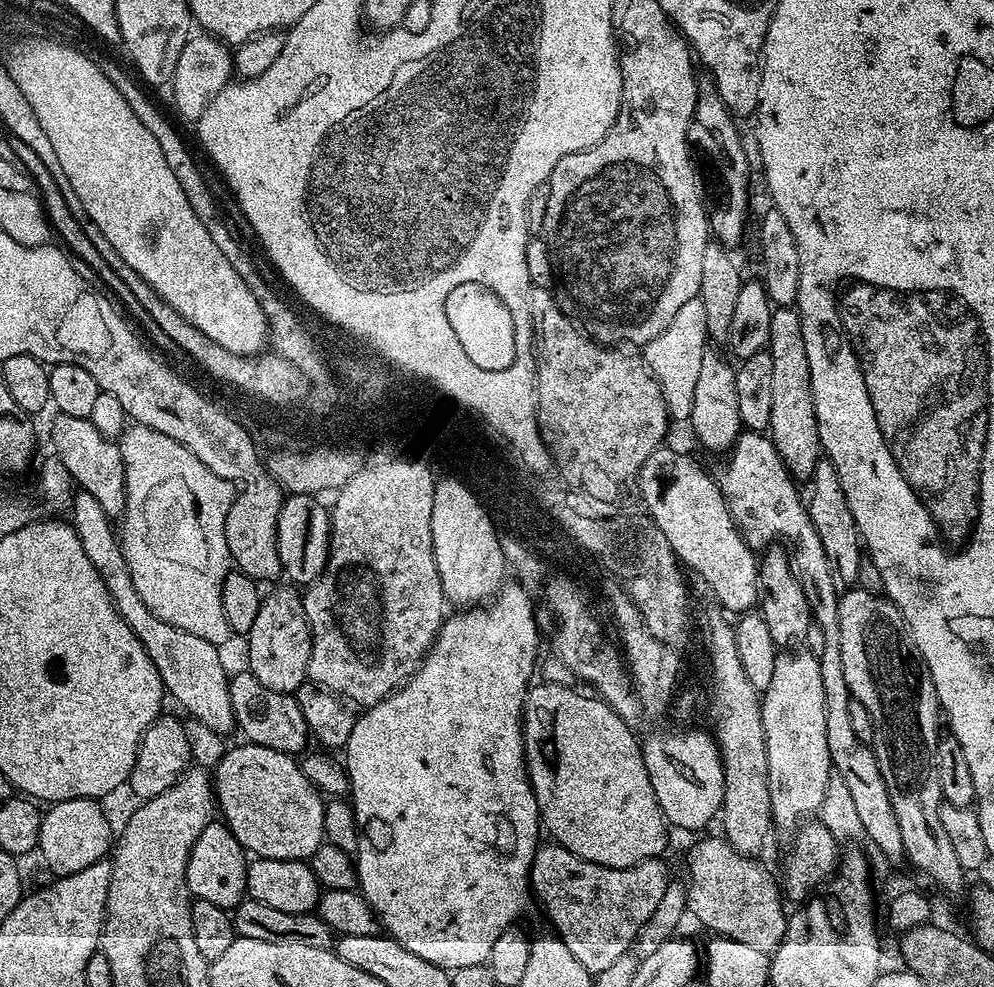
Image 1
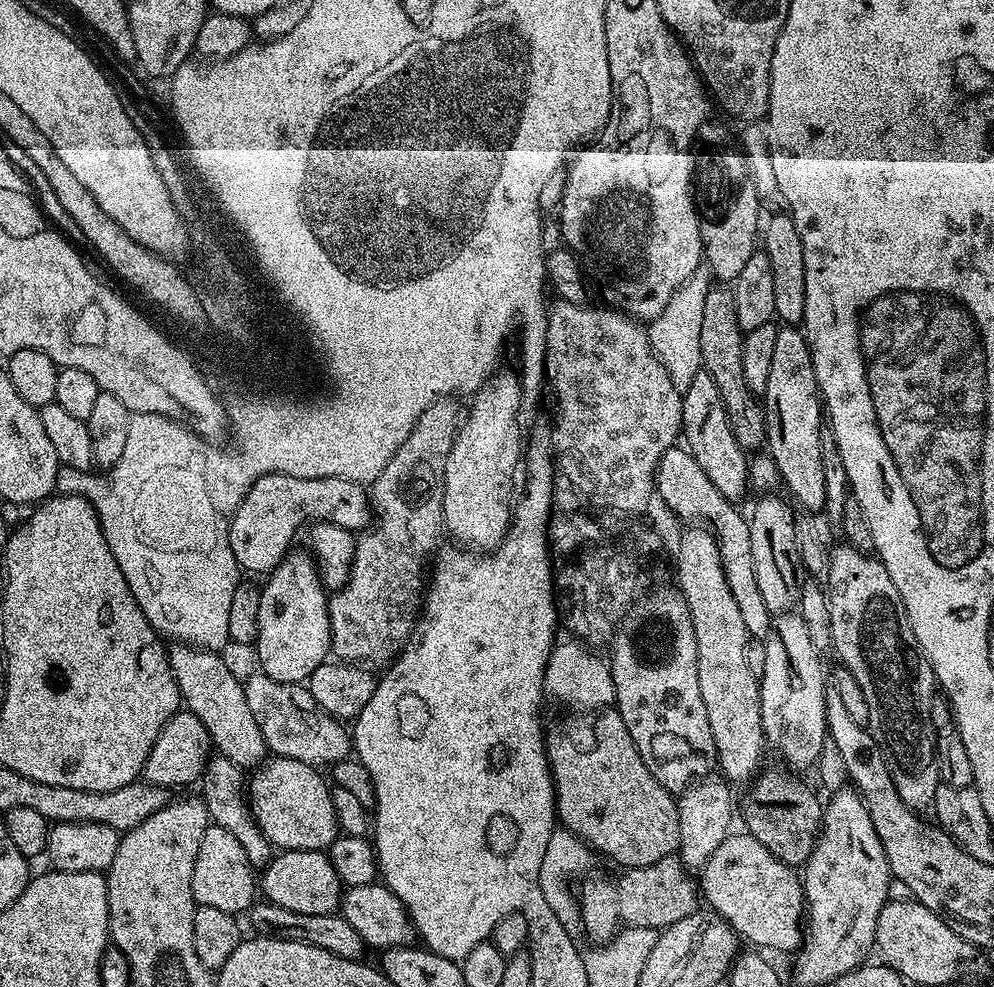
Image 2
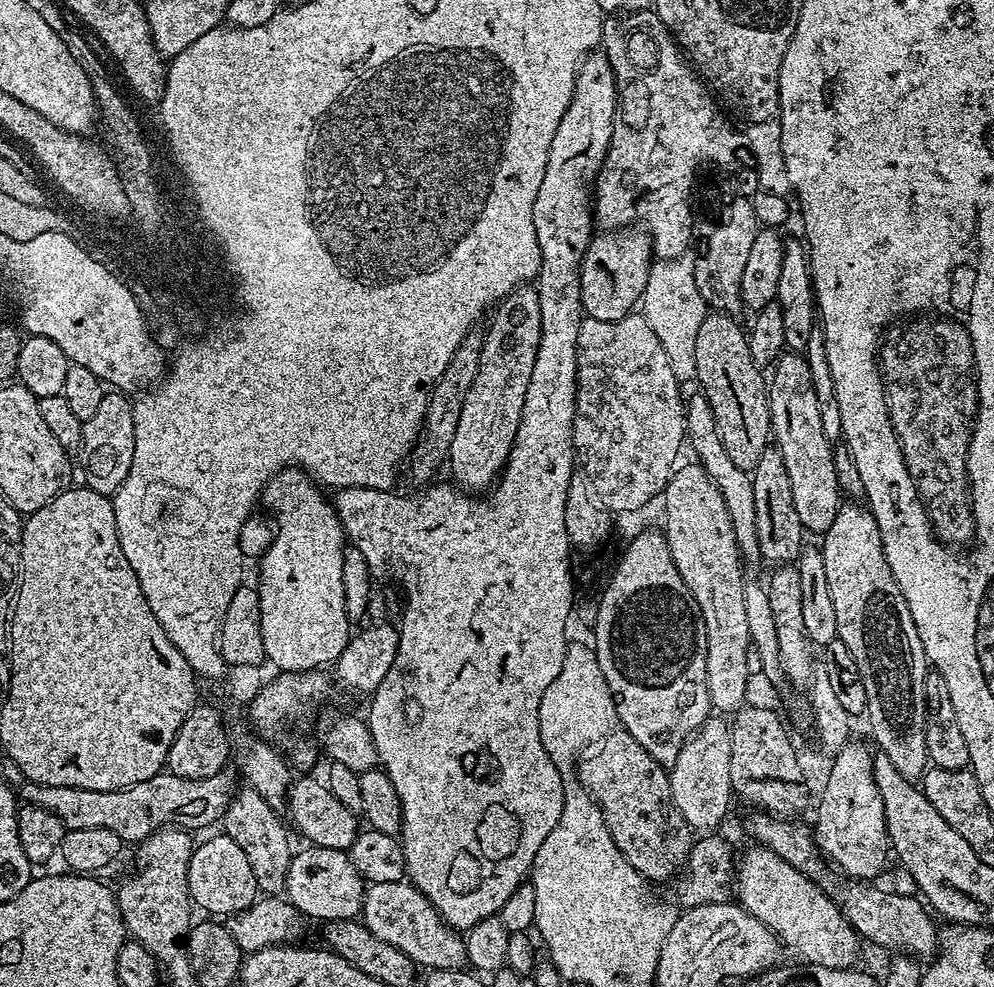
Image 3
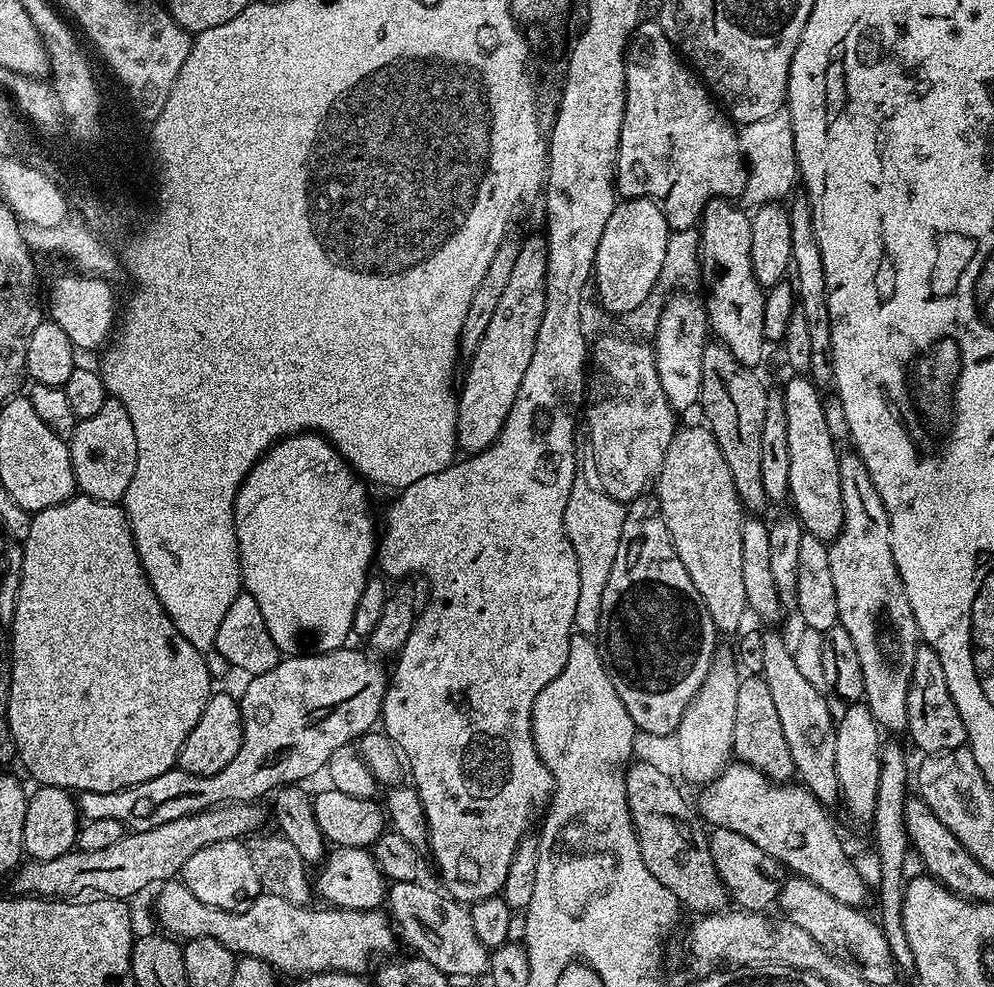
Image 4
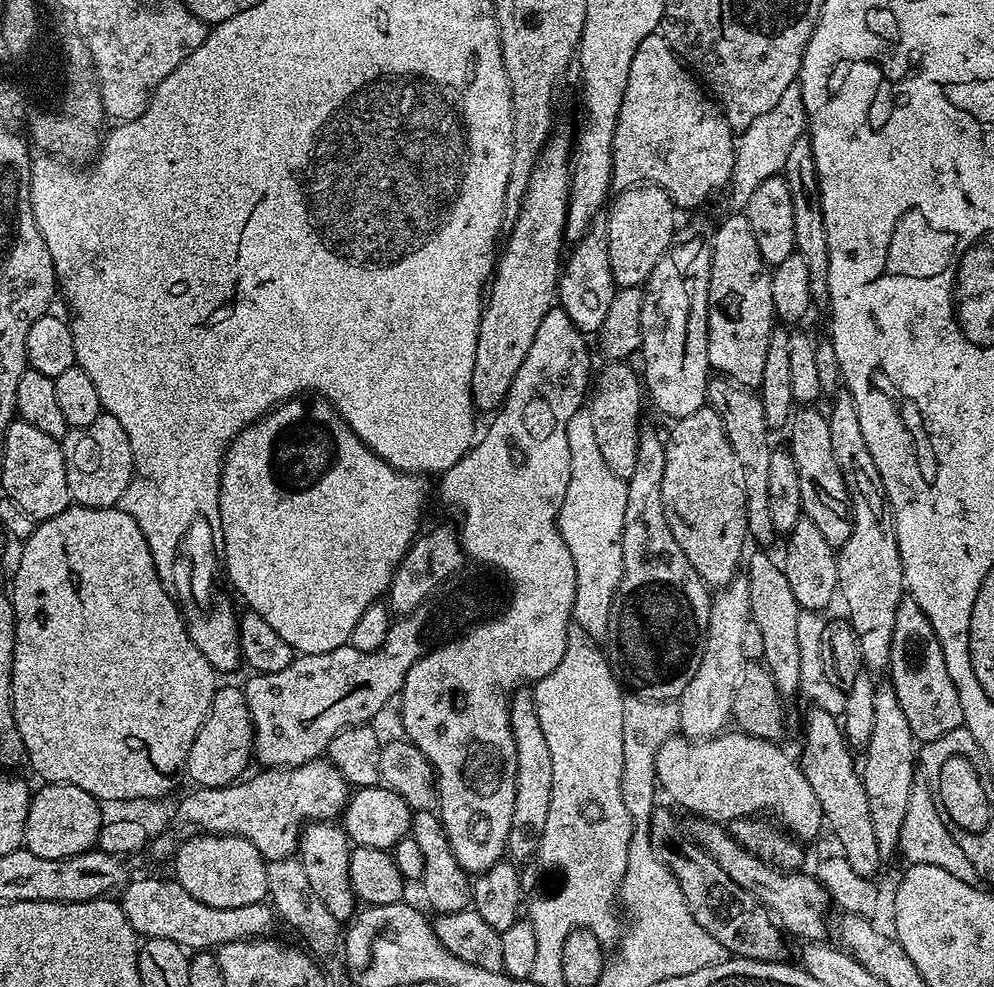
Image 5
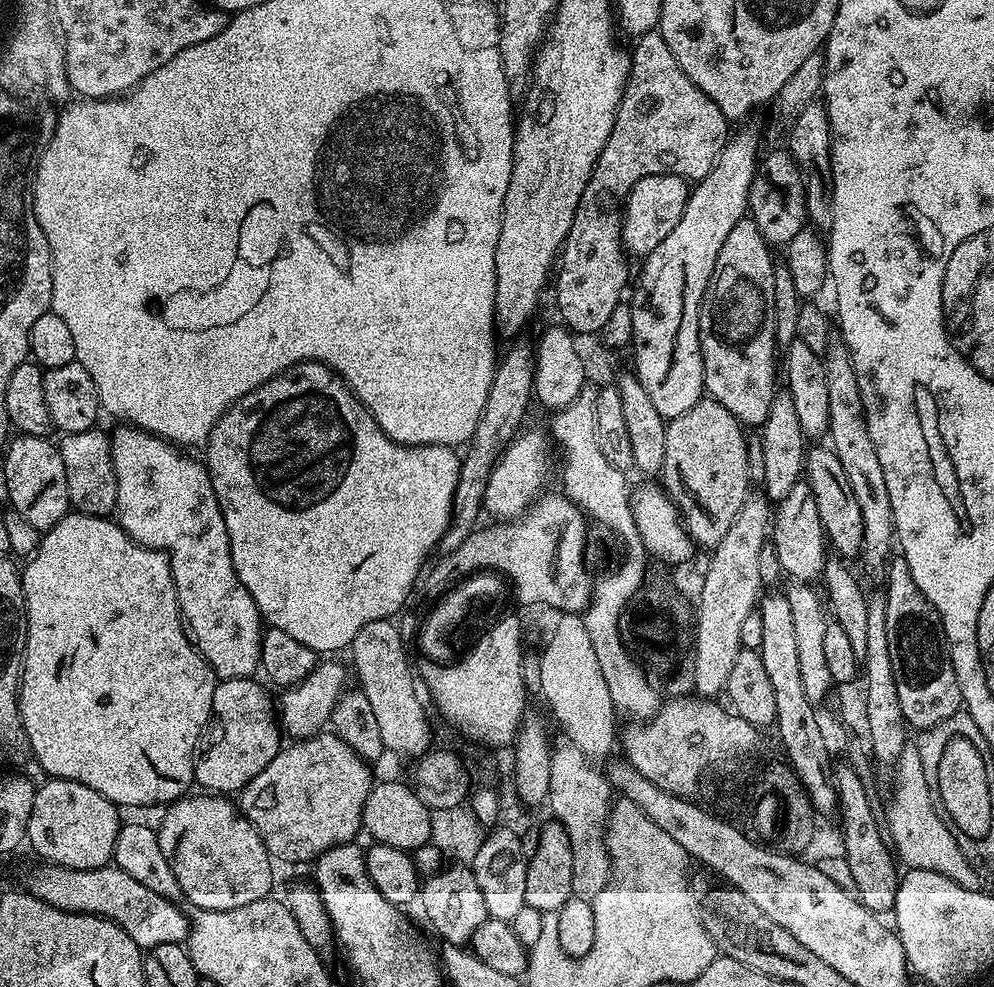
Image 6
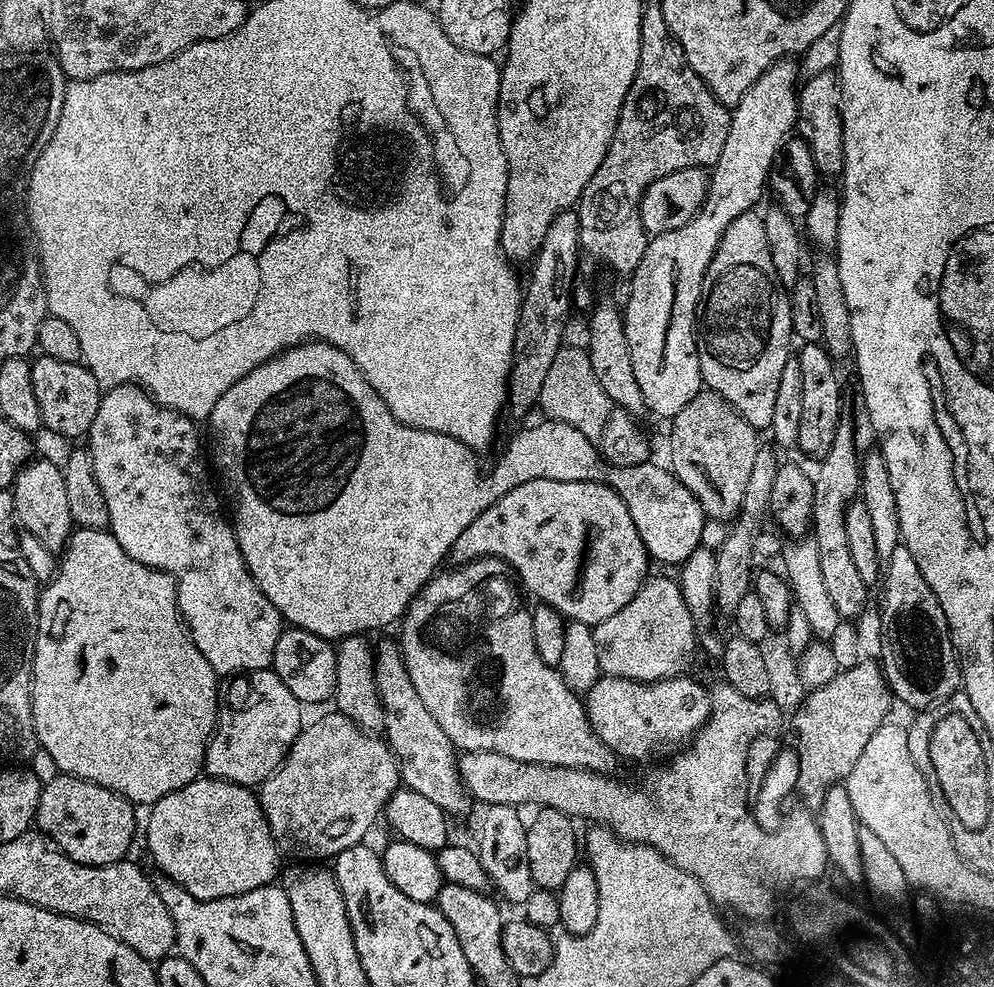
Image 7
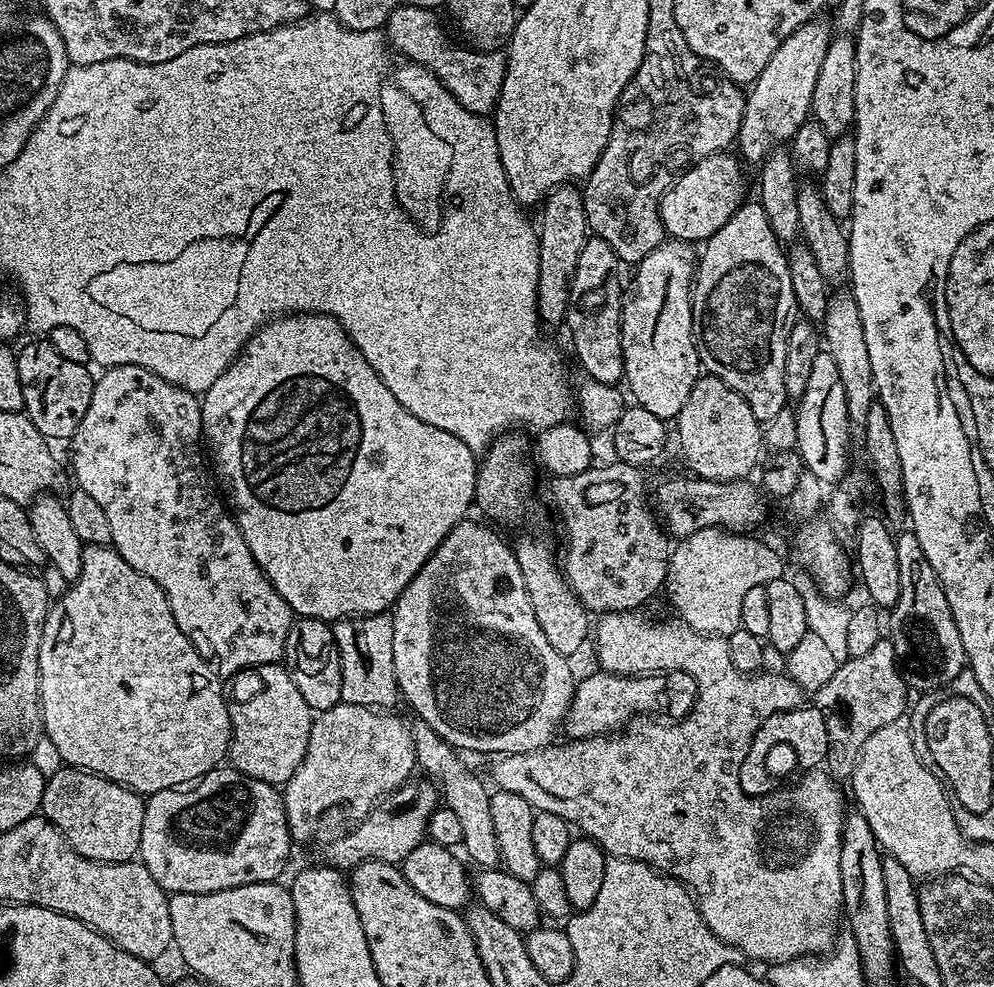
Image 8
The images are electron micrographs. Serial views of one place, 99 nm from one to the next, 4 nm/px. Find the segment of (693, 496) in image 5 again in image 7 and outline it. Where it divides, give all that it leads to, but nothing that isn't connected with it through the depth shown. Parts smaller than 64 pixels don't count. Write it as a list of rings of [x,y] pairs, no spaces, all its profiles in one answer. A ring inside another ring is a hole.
[[[707,390],[700,391],[690,403],[682,406],[680,413],[671,417],[670,424],[672,424],[672,464],[670,463],[670,471],[684,483],[686,490],[690,490],[696,495],[698,502],[704,508],[705,517],[712,519],[713,516],[716,520],[724,520],[727,516],[730,516],[730,518],[735,517],[742,506],[742,494],[746,494],[746,481],[750,478],[750,469],[754,467],[754,458],[758,447],[758,441],[756,441],[757,429],[752,428],[750,422],[743,420],[719,394]]]

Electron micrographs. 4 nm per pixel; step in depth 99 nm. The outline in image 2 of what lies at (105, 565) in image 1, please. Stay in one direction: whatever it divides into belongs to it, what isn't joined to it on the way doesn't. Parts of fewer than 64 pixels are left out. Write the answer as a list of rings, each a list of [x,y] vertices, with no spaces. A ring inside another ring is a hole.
[[[179,642],[173,643],[167,654],[172,677],[174,682],[178,682],[183,707],[193,712],[202,726],[206,726],[213,749],[219,755],[230,758],[230,762],[242,770],[263,765],[269,755],[268,747],[262,738],[262,730],[258,730],[258,722],[254,722],[254,714],[250,714],[241,677],[232,673],[231,666],[223,660],[225,657],[209,652],[207,648],[194,648]]]

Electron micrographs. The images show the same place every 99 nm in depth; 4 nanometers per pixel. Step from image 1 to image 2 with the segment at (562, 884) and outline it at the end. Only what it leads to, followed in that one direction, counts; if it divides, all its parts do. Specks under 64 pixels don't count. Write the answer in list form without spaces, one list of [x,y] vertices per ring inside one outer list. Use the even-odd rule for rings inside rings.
[[[673,854],[654,862],[650,866],[629,868],[619,873],[621,876],[604,876],[601,880],[585,879],[584,885],[578,888],[578,907],[580,910],[579,923],[584,924],[584,932],[596,946],[603,946],[616,937],[621,928],[655,928],[663,930],[674,922],[682,922],[690,914],[694,914],[701,907],[702,893],[697,881],[693,879],[684,867],[679,855]]]

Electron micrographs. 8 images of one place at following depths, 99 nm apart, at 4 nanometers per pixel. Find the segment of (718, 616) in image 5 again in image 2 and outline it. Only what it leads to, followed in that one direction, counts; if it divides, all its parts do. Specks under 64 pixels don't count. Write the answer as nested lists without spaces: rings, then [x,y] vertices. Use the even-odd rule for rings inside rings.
[[[709,774],[679,793],[676,809],[680,815],[680,847],[678,855],[689,873],[696,874],[704,869],[706,862],[722,846],[722,842],[733,831],[732,792],[727,780]]]

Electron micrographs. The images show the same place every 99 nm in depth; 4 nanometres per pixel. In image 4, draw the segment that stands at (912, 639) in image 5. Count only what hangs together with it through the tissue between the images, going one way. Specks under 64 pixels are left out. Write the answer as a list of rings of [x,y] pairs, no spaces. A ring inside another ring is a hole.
[[[927,646],[917,647],[914,654],[914,670],[912,671],[912,681],[910,682],[910,690],[908,691],[908,726],[907,735],[912,735],[912,740],[921,748],[921,753],[935,754],[937,752],[952,752],[955,748],[962,748],[967,745],[968,735],[966,734],[966,726],[962,722],[962,714],[958,714],[958,706],[954,706],[954,698],[950,698],[950,686],[946,686],[946,673],[942,671],[942,662],[938,662],[938,654],[934,654],[934,650]]]

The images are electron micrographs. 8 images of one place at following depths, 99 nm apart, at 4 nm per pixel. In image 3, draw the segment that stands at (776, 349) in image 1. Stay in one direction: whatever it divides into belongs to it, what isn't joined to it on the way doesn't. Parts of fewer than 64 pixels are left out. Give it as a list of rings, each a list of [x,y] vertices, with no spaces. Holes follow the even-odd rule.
[[[791,350],[780,353],[771,372],[767,381],[772,419],[771,439],[786,462],[786,474],[790,474],[790,490],[794,493],[794,510],[798,510],[798,522],[805,533],[823,534],[830,530],[834,518],[838,518],[842,493],[834,470],[834,444],[826,438],[826,430],[822,430],[818,394],[814,394],[814,378],[810,378],[807,359]]]

